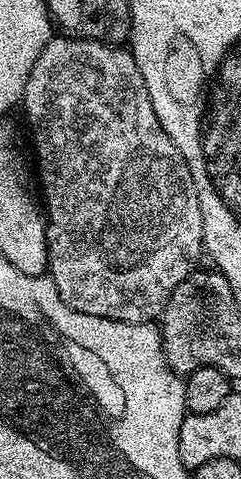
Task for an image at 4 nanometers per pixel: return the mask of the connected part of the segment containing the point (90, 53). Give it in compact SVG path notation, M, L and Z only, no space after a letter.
M52 37L48 45L44 45L40 57L36 57L36 65L32 65L32 73L28 73L28 85L22 94L21 106L26 107L26 119L30 122L31 133L34 134L34 151L38 154L39 171L37 167L36 175L40 180L40 195L44 200L47 221L46 243L50 261L48 274L56 285L60 297L73 311L92 317L104 317L125 323L149 323L157 320L162 310L166 308L166 302L170 300L176 285L180 285L180 281L194 274L199 266L198 258L203 258L202 214L192 173L180 149L176 149L172 137L164 133L164 125L160 125L160 117L156 117L156 109L152 109L152 97L148 97L148 85L144 85L144 77L140 77L140 69L133 55L122 45L111 45L91 39Z

